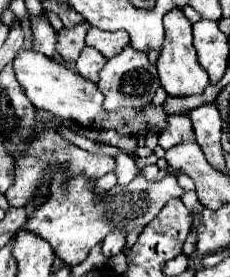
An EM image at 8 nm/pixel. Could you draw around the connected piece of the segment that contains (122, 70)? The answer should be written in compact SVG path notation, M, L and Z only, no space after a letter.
M126 45L116 57L108 59L106 65L100 69L100 81L98 89L104 95L104 109L106 111L116 111L122 107L132 107L132 109L142 109L148 105L160 87L160 79L156 73L156 67L148 63L148 55L132 49Z

